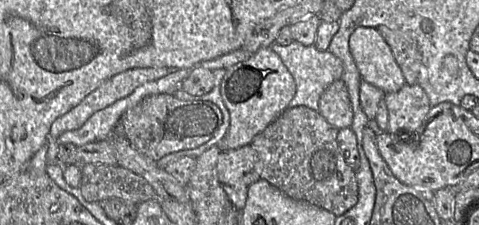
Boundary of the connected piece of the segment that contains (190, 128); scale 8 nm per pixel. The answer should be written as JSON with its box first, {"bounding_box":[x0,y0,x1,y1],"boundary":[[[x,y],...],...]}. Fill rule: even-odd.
{"bounding_box":[111,68,230,161],"boundary":[[[225,68],[213,70],[214,87],[201,96],[194,96],[178,89],[173,94],[162,93],[145,97],[125,111],[111,138],[123,134],[136,150],[155,161],[170,153],[197,148],[212,139],[217,139],[217,143],[222,141],[230,122],[229,111],[220,92],[220,83],[225,72]]]}

